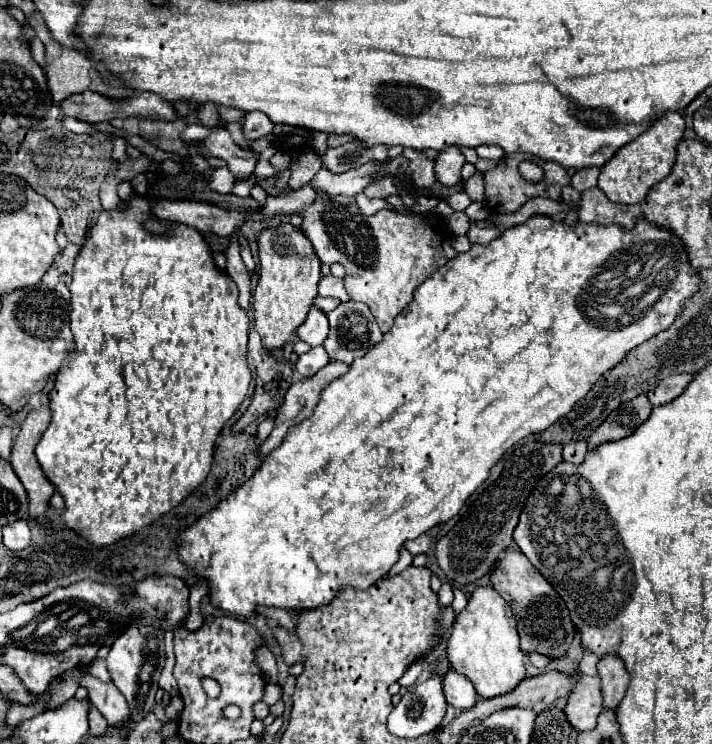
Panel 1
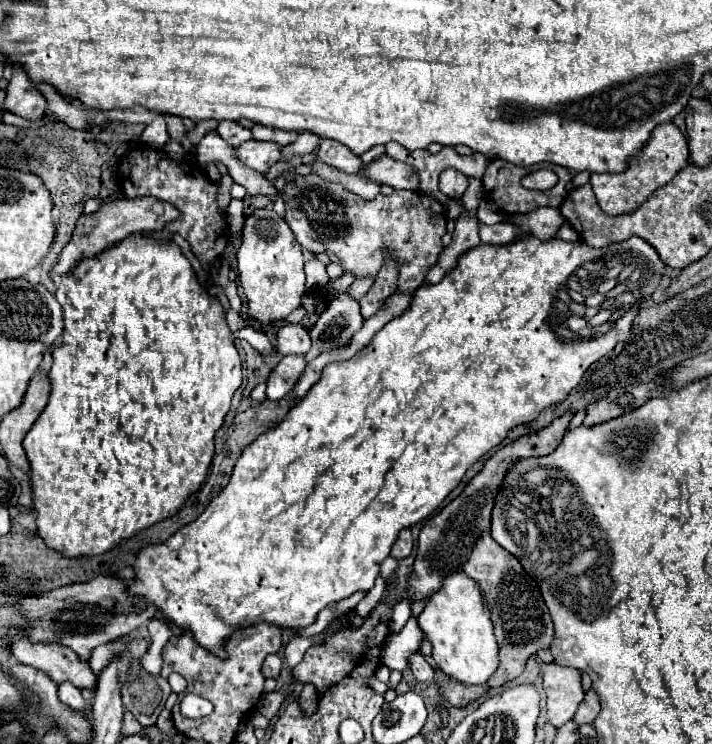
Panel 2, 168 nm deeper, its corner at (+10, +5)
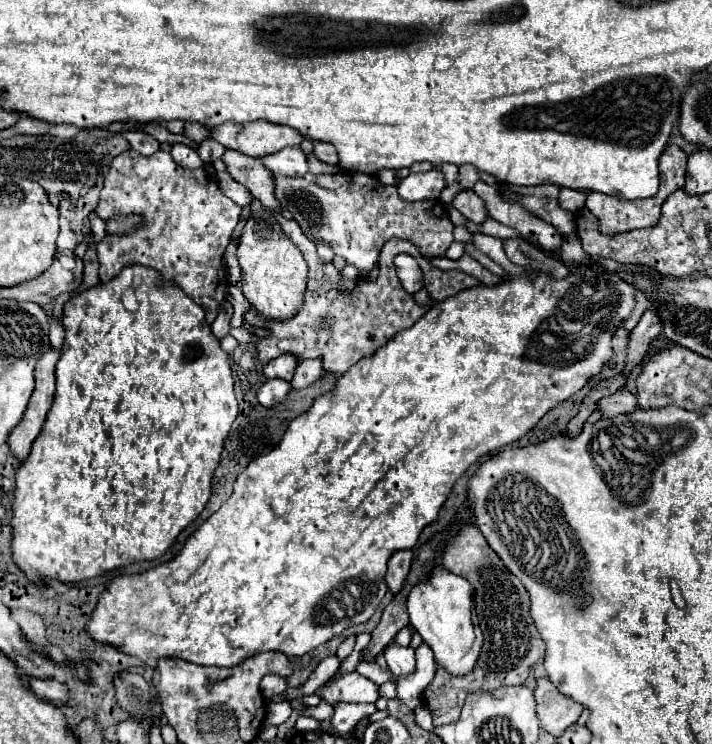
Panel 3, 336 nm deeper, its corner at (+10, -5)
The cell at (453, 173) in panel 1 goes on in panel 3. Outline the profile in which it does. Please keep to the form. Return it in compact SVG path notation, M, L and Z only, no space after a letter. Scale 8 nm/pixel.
M460 190L460 192L452 198L452 202L448 204L448 208L456 208L456 210L462 212L466 218L470 218L474 224L482 224L484 218L488 216L482 198L476 196L474 190Z

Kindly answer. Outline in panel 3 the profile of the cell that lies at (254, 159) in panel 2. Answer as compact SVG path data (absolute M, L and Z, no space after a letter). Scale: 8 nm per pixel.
M298 146L268 154L262 158L262 164L278 176L304 176L308 172L306 154Z

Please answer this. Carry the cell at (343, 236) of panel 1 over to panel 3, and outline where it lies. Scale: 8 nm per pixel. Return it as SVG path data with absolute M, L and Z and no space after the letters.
M322 174L322 176L276 176L276 198L282 204L282 208L292 212L292 218L300 224L302 232L312 242L322 242L334 248L334 254L344 256L348 264L352 264L360 272L370 272L376 266L378 252L390 238L402 238L412 242L422 254L426 254L426 260L434 260L436 256L446 254L448 246L454 242L452 228L454 224L448 218L448 210L440 200L420 200L420 202L404 202L400 200L396 186L384 186L378 178L366 176L366 174Z

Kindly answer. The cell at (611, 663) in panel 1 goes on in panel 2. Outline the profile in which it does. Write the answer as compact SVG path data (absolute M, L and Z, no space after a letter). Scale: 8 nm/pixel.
M590 690L590 692L586 694L586 698L582 700L582 704L578 706L578 712L576 712L576 716L572 718L572 722L578 724L578 726L582 726L582 724L592 724L594 718L598 716L598 712L600 712L598 694L596 694L594 690Z

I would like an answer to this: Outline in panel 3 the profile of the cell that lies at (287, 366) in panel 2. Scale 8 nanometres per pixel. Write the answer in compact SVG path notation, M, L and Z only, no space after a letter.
M282 378L266 380L258 390L258 402L262 406L276 406L276 404L284 402L284 398L288 396L290 390L292 390L292 384Z

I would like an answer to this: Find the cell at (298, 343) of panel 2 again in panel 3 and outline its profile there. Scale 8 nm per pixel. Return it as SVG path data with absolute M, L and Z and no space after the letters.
M282 354L276 360L270 360L264 366L264 376L266 378L284 378L284 380L292 380L294 370L298 366L298 358L294 354Z

